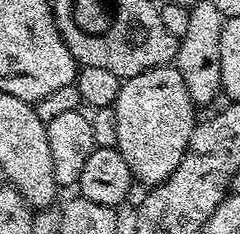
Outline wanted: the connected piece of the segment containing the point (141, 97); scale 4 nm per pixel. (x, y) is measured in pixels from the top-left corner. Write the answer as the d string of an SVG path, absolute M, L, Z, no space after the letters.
M173 64L150 68L150 72L123 79L115 107L118 116L116 149L122 152L122 160L130 164L133 179L144 188L162 184L170 172L178 168L190 144L190 132L198 121L198 110L190 100L190 92L186 92L182 72Z

